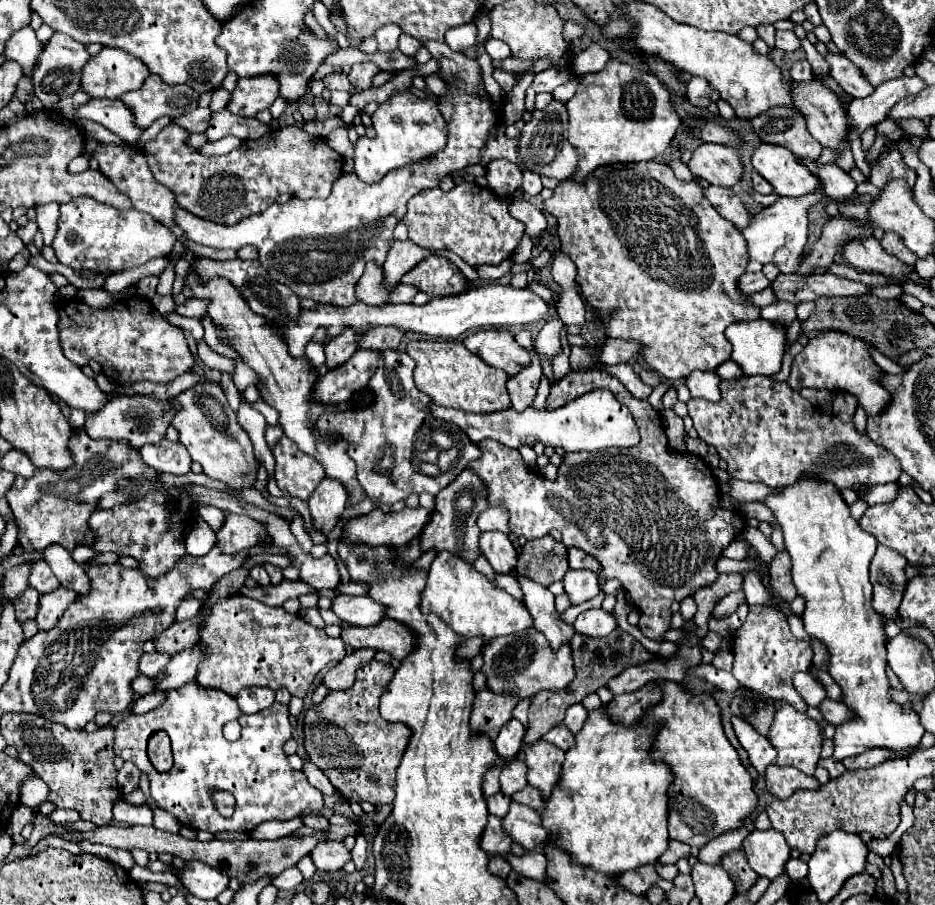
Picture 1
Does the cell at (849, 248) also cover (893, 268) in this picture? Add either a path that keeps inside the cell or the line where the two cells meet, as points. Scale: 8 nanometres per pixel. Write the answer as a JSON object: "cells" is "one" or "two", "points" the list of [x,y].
{"cells":"one","points":[[871,261]]}

